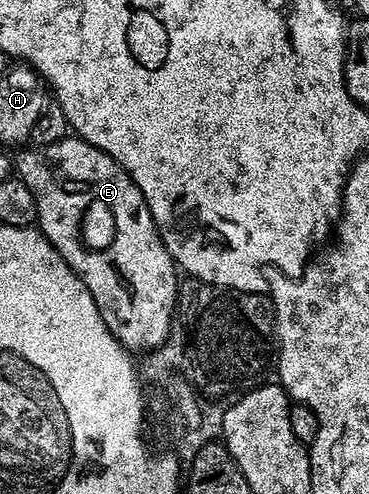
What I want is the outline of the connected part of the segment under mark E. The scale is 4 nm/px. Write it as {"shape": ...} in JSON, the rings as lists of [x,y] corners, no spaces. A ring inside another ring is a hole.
{"shape":[[[80,137],[72,138],[61,139],[58,143],[49,143],[46,147],[30,146],[28,149],[25,149],[30,149],[30,151],[22,150],[20,152],[22,155],[18,154],[16,156],[16,174],[25,182],[27,189],[31,189],[31,193],[35,197],[35,205],[37,206],[36,226],[41,234],[45,236],[46,241],[60,253],[63,261],[67,261],[69,268],[81,278],[83,285],[87,285],[87,289],[99,309],[99,317],[103,317],[103,325],[107,325],[107,329],[111,329],[111,333],[121,343],[122,347],[130,353],[153,350],[153,352],[156,352],[168,341],[170,331],[175,327],[173,310],[177,307],[177,275],[179,276],[179,268],[174,263],[171,253],[167,253],[167,249],[163,245],[161,235],[158,233],[157,226],[153,220],[153,214],[151,209],[147,209],[147,201],[143,197],[139,185],[135,185],[131,176],[103,149],[91,145],[86,139]]]}

